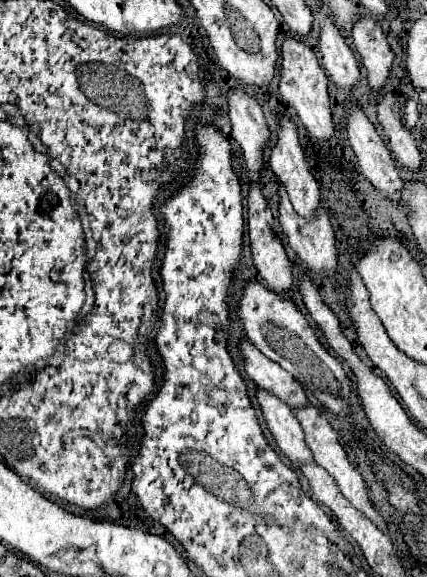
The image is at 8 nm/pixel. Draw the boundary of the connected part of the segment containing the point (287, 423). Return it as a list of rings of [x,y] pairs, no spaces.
[[[257,386],[255,398],[259,402],[259,408],[263,412],[263,418],[269,426],[271,436],[275,438],[277,446],[289,460],[313,460],[313,454],[309,452],[301,426],[297,424],[297,418],[293,416],[291,408],[277,398],[275,394],[263,390]]]

